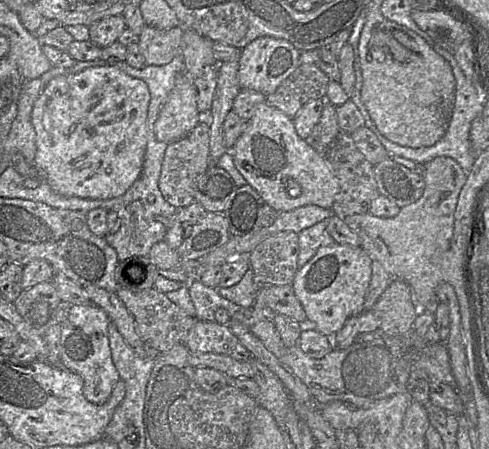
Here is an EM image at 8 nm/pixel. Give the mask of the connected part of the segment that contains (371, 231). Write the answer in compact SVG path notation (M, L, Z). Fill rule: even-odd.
M444 156L419 166L425 181L425 189L419 200L402 207L399 214L392 218L364 213L347 216L343 221L359 237L361 247L372 261L382 264L391 280L400 279L408 284L416 316L424 310L436 312L436 288L439 284L447 282L454 287L460 304L462 335L466 346L466 333L469 325L472 327L465 278L470 232L468 237L454 234L454 214L469 171L465 171L454 159Z

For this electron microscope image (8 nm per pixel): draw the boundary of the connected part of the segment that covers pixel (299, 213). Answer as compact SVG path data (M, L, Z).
M306 205L291 211L278 213L273 224L269 226L270 233L293 231L298 234L303 229L334 215L332 209L317 205Z

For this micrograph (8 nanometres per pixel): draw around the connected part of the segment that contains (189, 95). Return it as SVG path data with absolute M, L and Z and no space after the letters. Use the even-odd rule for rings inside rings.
M187 71L176 75L176 83L167 95L155 122L156 138L172 143L188 135L199 123L196 90Z

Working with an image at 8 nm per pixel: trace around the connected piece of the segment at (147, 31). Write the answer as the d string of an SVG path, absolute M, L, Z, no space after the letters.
M145 25L136 43L146 65L165 65L180 51L183 29L180 25L170 29L158 29Z

